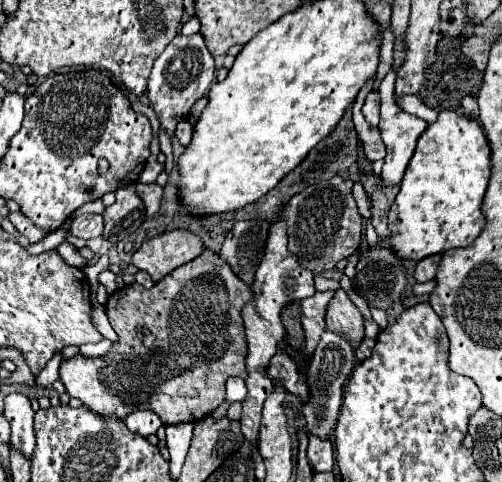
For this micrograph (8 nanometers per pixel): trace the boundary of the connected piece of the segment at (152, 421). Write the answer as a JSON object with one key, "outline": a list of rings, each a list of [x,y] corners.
{"outline":[[[135,410],[131,412],[127,418],[125,418],[125,424],[131,432],[135,434],[141,434],[141,436],[149,436],[149,434],[155,434],[159,430],[161,420],[157,418],[155,412],[149,412],[149,410]]]}

